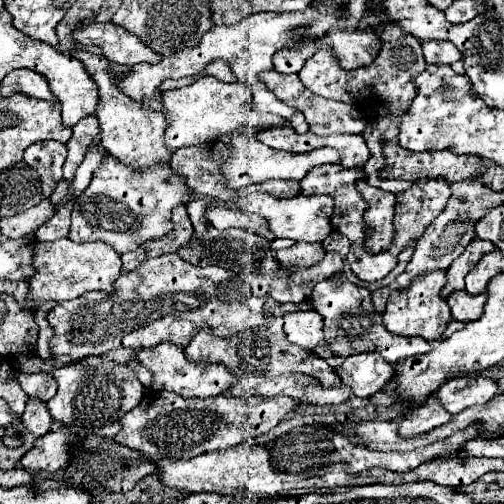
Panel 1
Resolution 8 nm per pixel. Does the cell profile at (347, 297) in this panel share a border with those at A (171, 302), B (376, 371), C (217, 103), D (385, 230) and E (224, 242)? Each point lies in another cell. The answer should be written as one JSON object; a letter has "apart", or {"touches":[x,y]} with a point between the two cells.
{"A":{"touches":[324,280]},"B":{"touches":[372,351]},"C":"apart","D":"apart","E":"apart"}

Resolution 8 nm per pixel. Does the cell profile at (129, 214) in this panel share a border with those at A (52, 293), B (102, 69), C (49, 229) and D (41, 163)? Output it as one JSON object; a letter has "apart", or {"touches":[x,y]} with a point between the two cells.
{"A":{"touches":[96,241]},"B":{"touches":[131,167]},"C":{"touches":[70,219]},"D":"apart"}

